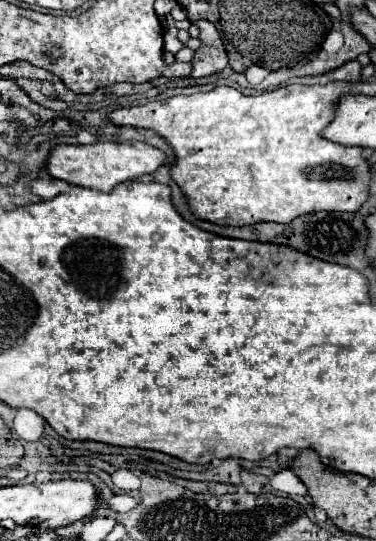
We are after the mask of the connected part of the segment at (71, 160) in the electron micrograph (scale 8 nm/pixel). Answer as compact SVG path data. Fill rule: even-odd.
M97 142L91 146L81 144L59 144L51 150L51 158L47 162L47 170L53 178L65 180L75 186L95 188L101 192L111 192L117 184L137 180L143 174L153 174L167 160L165 152L147 144L147 142Z

